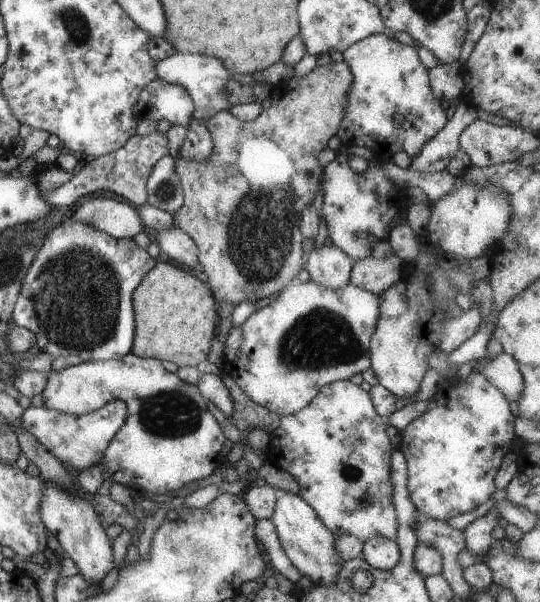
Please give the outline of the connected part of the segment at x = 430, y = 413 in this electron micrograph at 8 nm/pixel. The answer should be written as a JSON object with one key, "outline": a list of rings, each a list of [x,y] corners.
{"outline":[[[470,372],[460,382],[443,379],[434,394],[426,401],[422,414],[414,418],[400,433],[399,451],[404,455],[407,468],[406,488],[417,512],[432,520],[447,520],[484,503],[495,490],[496,471],[507,453],[512,453],[517,443],[514,434],[515,417],[510,412],[509,401],[492,386],[480,372]]]}

